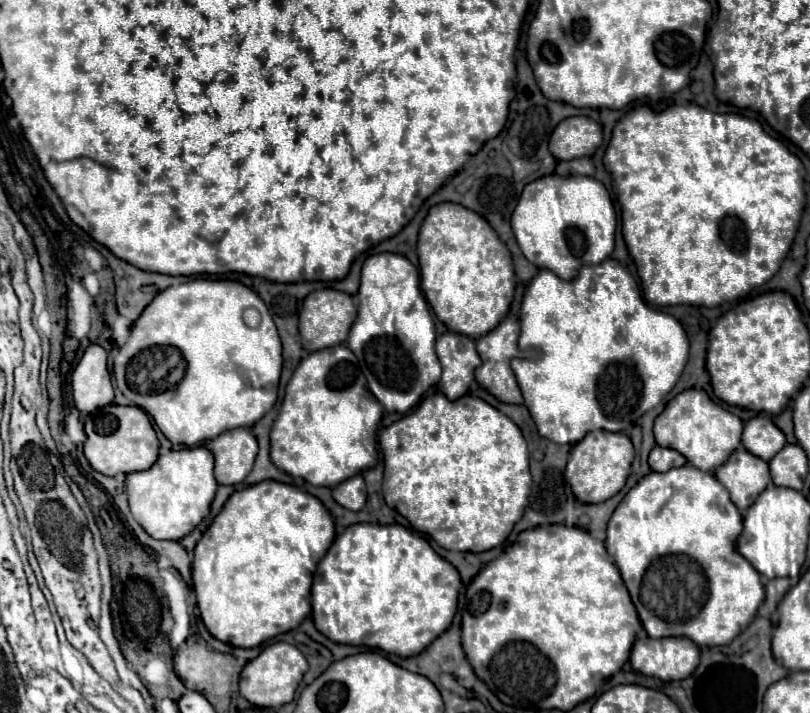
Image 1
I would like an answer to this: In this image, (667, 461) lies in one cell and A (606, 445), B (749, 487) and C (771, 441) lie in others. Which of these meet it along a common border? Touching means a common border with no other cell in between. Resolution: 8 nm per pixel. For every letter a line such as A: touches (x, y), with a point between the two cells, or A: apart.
A: apart
B: apart
C: apart

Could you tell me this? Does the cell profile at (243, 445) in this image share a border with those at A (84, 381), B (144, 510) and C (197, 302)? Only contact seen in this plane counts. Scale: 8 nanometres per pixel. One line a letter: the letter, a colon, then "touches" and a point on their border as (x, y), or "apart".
A: apart
B: touches (213, 463)
C: touches (227, 431)

